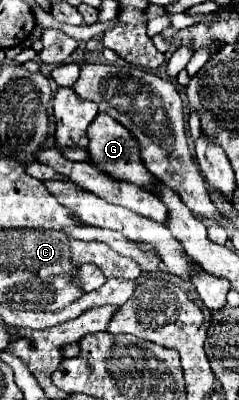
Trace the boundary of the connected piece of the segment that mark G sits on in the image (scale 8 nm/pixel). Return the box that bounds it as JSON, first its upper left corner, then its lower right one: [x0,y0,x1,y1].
[88,113,158,189]

